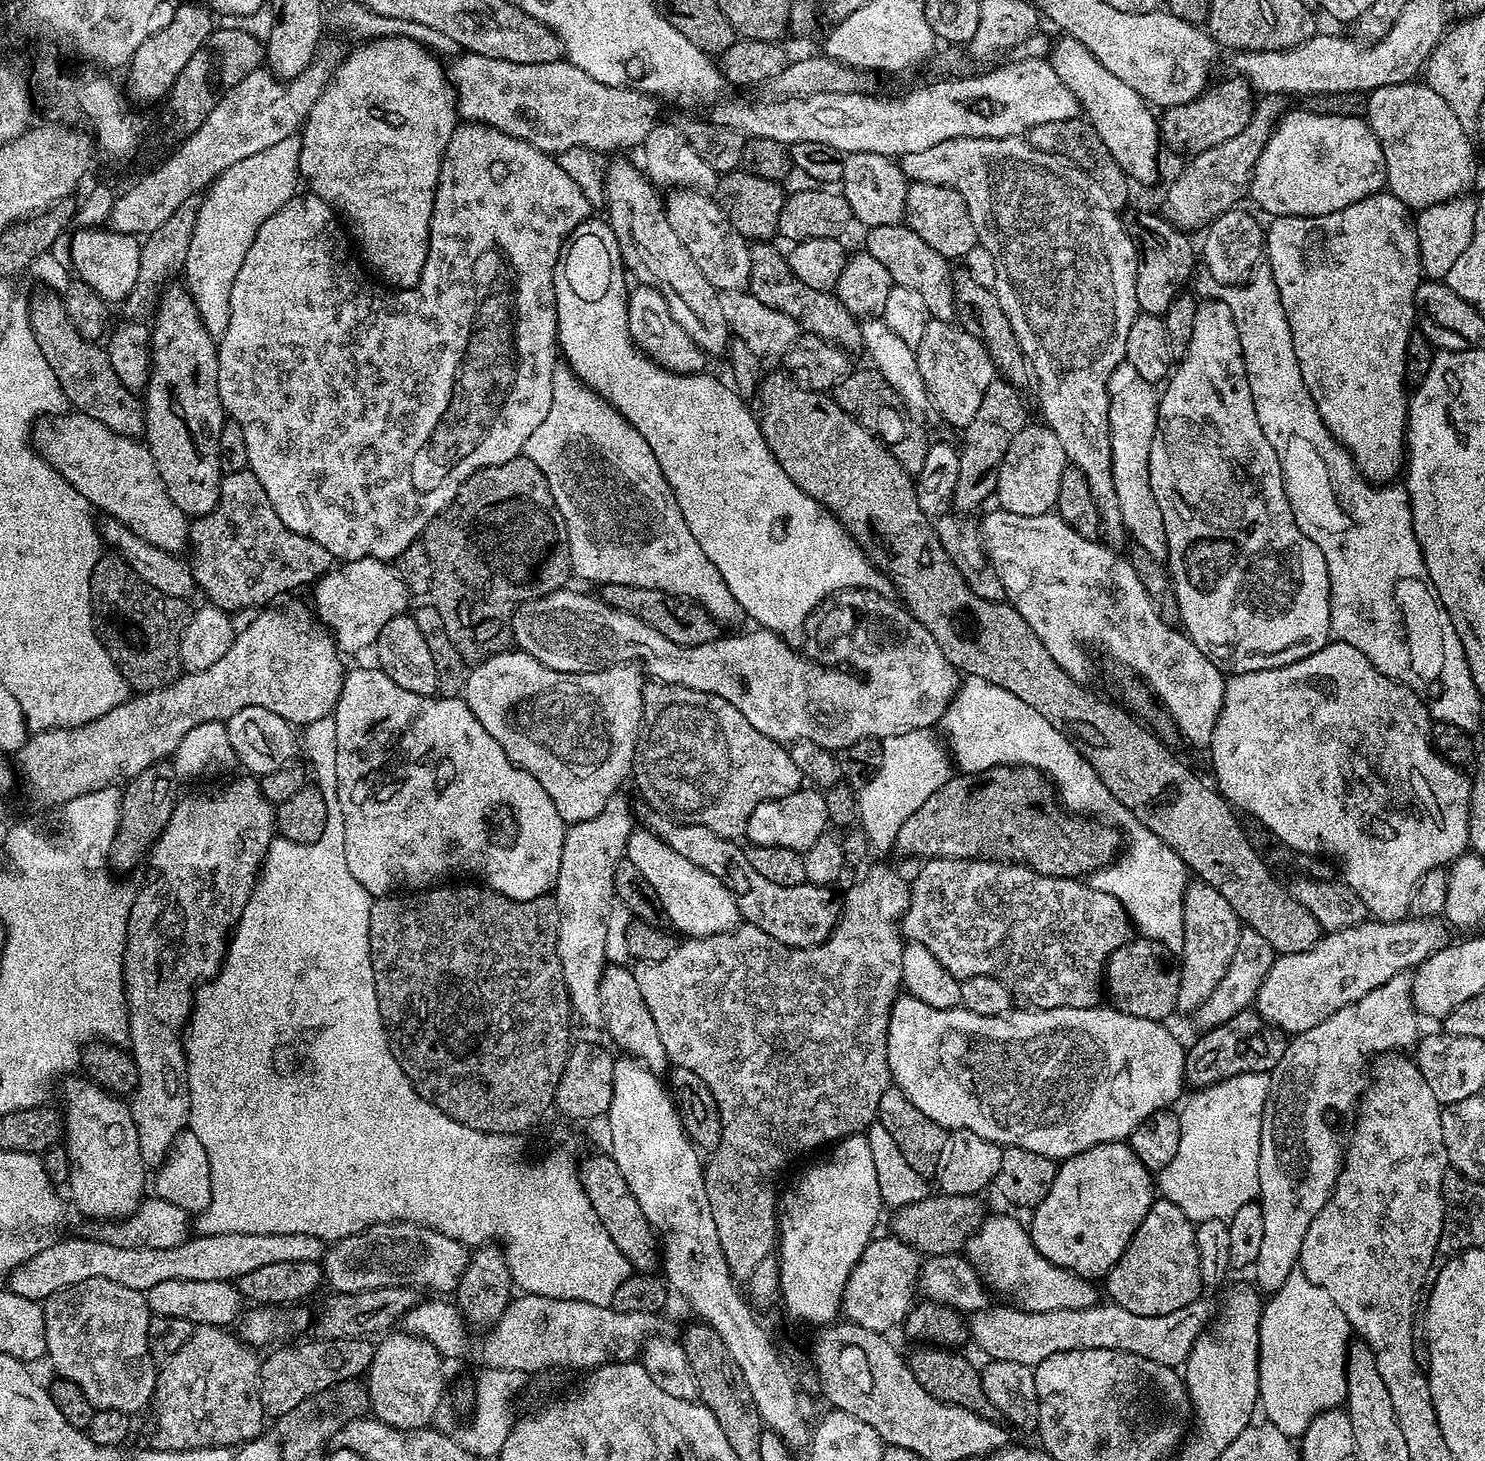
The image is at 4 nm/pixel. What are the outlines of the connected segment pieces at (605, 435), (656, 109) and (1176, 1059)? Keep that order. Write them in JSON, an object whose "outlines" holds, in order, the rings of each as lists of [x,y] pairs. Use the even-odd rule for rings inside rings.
{"outlines":[[[[557,366],[554,370],[550,414],[546,414],[542,426],[538,426],[538,430],[534,430],[534,434],[530,434],[530,438],[526,438],[526,446],[522,455],[530,462],[534,462],[534,466],[538,466],[542,470],[542,474],[550,486],[550,494],[554,494],[554,502],[566,522],[573,577],[578,578],[578,576],[581,576],[582,579],[589,580],[593,586],[602,584],[629,584],[630,586],[642,586],[643,588],[662,590],[663,592],[674,594],[677,598],[691,600],[693,604],[701,604],[718,622],[741,619],[742,613],[738,602],[734,598],[734,594],[730,594],[730,586],[726,584],[722,578],[722,574],[718,572],[718,566],[714,566],[714,562],[710,562],[710,558],[706,558],[706,554],[702,551],[702,546],[698,546],[698,538],[694,538],[694,534],[690,534],[690,526],[686,526],[686,518],[682,518],[682,510],[678,506],[678,502],[674,498],[674,494],[662,474],[662,466],[658,466],[658,458],[654,458],[654,450],[650,450],[646,438],[642,438],[642,434],[638,434],[638,430],[634,425],[629,424],[626,417],[617,408],[613,408],[608,401],[601,398],[598,393],[592,391],[587,384],[581,382],[573,374],[571,368]]],[[[465,51],[460,55],[464,56],[458,57],[453,62],[452,68],[450,64],[450,79],[456,90],[456,106],[459,115],[465,121],[488,124],[491,128],[497,128],[519,140],[530,142],[538,150],[549,154],[559,154],[571,148],[590,148],[594,152],[604,154],[610,148],[632,148],[635,144],[637,147],[643,145],[644,139],[650,134],[652,127],[661,119],[661,101],[657,97],[648,96],[645,92],[635,92],[633,88],[615,88],[614,86],[606,86],[602,82],[594,82],[594,78],[590,78],[590,74],[586,74],[586,70],[578,70],[578,66],[568,63],[567,59],[564,58],[554,62],[542,62],[541,64],[519,64],[518,62],[506,62],[489,56],[479,56],[476,52],[470,51]]],[[[907,994],[896,997],[892,1004],[892,1013],[888,1019],[888,1037],[886,1038],[886,1054],[892,1075],[892,1084],[910,1098],[912,1105],[920,1110],[930,1122],[945,1130],[965,1128],[978,1138],[986,1138],[990,1142],[1004,1148],[1025,1148],[1034,1150],[1034,1154],[1042,1154],[1054,1161],[1068,1160],[1074,1154],[1082,1154],[1099,1144],[1124,1142],[1131,1137],[1132,1131],[1150,1114],[1165,1111],[1176,1099],[1181,1099],[1180,1091],[1186,1088],[1184,1078],[1185,1045],[1170,1029],[1158,1020],[1134,1018],[1125,1012],[1119,1012],[1111,1006],[1095,1008],[1038,1008],[1035,1010],[1016,1010],[1007,1016],[983,1016],[974,1014],[965,1008],[935,1008],[926,1006],[918,998]]]]}

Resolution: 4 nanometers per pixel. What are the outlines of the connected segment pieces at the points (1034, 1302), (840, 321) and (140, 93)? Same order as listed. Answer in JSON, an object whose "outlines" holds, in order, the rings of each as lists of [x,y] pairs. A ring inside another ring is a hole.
{"outlines":[[[[985,1215],[980,1227],[964,1244],[962,1252],[993,1293],[1005,1292],[1013,1296],[1016,1299],[1013,1301],[1026,1312],[1082,1310],[1097,1303],[1097,1285],[1042,1258],[1034,1246],[1031,1231],[1025,1225],[1023,1228],[1012,1216]]],[[[756,242],[751,245],[748,288],[752,296],[758,298],[758,302],[766,302],[766,306],[774,310],[782,310],[782,314],[790,314],[790,318],[794,318],[794,322],[805,333],[821,336],[849,354],[860,352],[864,347],[860,333],[861,321],[850,310],[846,310],[846,306],[842,306],[842,302],[832,292],[814,290],[806,286],[806,282],[800,282],[790,270],[785,253],[780,253],[774,245],[772,242]]],[[[207,3],[178,5],[173,10],[168,25],[165,28],[157,27],[148,35],[146,42],[142,42],[138,50],[134,50],[132,59],[126,65],[127,95],[133,101],[141,100],[144,104],[152,104],[155,100],[163,101],[178,74],[182,74],[182,66],[190,62],[194,50],[198,50],[198,46],[202,46],[202,42],[206,42],[206,38],[211,34],[214,27],[212,19],[214,16]]]]}

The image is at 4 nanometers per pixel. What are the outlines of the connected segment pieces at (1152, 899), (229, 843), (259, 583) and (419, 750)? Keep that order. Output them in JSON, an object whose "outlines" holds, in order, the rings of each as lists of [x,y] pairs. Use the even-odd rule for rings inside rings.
{"outlines":[[[[964,676],[960,687],[956,690],[956,697],[952,699],[952,705],[946,710],[942,721],[943,728],[946,735],[952,736],[952,756],[956,759],[957,769],[961,773],[979,774],[998,766],[1037,768],[1054,785],[1059,803],[1069,813],[1087,814],[1089,817],[1099,818],[1115,826],[1123,835],[1125,832],[1128,835],[1128,849],[1125,850],[1124,857],[1122,852],[1119,858],[1113,859],[1105,868],[1099,868],[1097,872],[1091,873],[1091,887],[1112,897],[1128,913],[1135,931],[1137,928],[1140,931],[1137,933],[1141,937],[1158,942],[1161,949],[1168,951],[1169,948],[1172,954],[1180,953],[1184,945],[1182,926],[1184,891],[1188,889],[1190,883],[1190,873],[1185,868],[1182,858],[1178,858],[1178,854],[1174,854],[1174,850],[1170,850],[1170,846],[1166,846],[1166,842],[1162,842],[1158,834],[1146,830],[1146,826],[1142,826],[1142,822],[1138,822],[1138,818],[1134,818],[1134,814],[1130,814],[1130,810],[1126,810],[1126,806],[1122,806],[1118,798],[1114,798],[1114,794],[1106,790],[1106,786],[1102,786],[1102,778],[1094,774],[1094,766],[1090,766],[1090,762],[1082,758],[1080,751],[1062,733],[1054,730],[1054,726],[1050,726],[1050,722],[1046,722],[1046,718],[1042,718],[1042,714],[1038,714],[1034,706],[1022,702],[1018,694],[1010,694],[1010,690],[1002,690],[1002,686],[986,682],[986,678]]],[[[247,779],[220,784],[209,792],[181,795],[176,800],[170,822],[146,856],[148,873],[144,876],[144,885],[136,888],[130,910],[124,947],[124,993],[128,999],[127,1043],[138,1070],[138,1086],[130,1097],[130,1107],[138,1130],[138,1150],[148,1166],[163,1164],[174,1138],[185,1131],[190,1094],[184,1035],[192,1015],[196,990],[204,981],[211,980],[224,965],[232,929],[240,920],[240,913],[254,890],[256,877],[260,875],[264,856],[277,835],[276,808],[264,797],[260,780]]],[[[251,470],[227,473],[220,481],[220,497],[210,510],[210,514],[193,519],[188,529],[190,552],[192,560],[190,567],[196,579],[197,589],[208,595],[209,605],[233,610],[232,608],[259,609],[271,605],[283,592],[292,592],[303,584],[311,585],[321,576],[331,572],[334,567],[334,557],[326,546],[318,546],[310,538],[302,534],[294,534],[282,518],[278,518],[278,510],[270,506],[270,498],[266,498],[266,490],[262,490],[262,482]]],[[[379,667],[372,668],[356,668],[347,673],[342,686],[342,694],[338,698],[334,709],[336,717],[336,737],[338,738],[338,786],[336,787],[336,797],[340,799],[342,806],[342,814],[344,815],[344,825],[346,826],[346,866],[350,866],[350,874],[354,874],[354,878],[358,878],[358,882],[365,890],[371,894],[373,898],[381,896],[390,896],[393,894],[403,893],[405,890],[427,890],[433,886],[439,885],[447,876],[460,876],[465,872],[465,877],[479,878],[486,882],[487,887],[493,888],[498,894],[502,894],[506,898],[514,898],[515,900],[529,900],[530,898],[538,898],[553,891],[556,875],[558,874],[558,866],[562,862],[562,842],[566,825],[564,819],[558,814],[558,810],[554,806],[554,802],[550,798],[550,794],[546,794],[546,790],[542,790],[542,782],[538,782],[538,778],[534,778],[526,770],[522,770],[514,762],[510,762],[510,758],[506,754],[506,750],[502,750],[502,746],[498,746],[498,742],[494,742],[494,738],[490,736],[482,726],[482,722],[478,722],[478,718],[474,718],[474,714],[470,710],[470,706],[465,704],[460,698],[437,698],[436,696],[419,696],[410,690],[402,690],[402,686],[398,686],[398,682],[394,682]]]]}

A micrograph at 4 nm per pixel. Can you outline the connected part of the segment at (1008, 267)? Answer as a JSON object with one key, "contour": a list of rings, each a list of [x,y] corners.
{"contour":[[[1019,136],[1006,138],[950,138],[946,142],[938,142],[938,146],[929,146],[916,154],[906,154],[898,160],[902,174],[911,183],[930,182],[936,186],[946,186],[958,190],[970,210],[970,218],[974,222],[974,230],[979,247],[990,250],[994,254],[996,267],[996,287],[994,289],[1002,310],[1006,310],[1006,318],[1010,318],[1010,326],[1014,330],[1014,338],[1018,338],[1018,346],[1022,346],[1022,354],[1028,359],[1028,366],[1034,380],[1040,383],[1040,412],[1043,423],[1058,434],[1058,442],[1062,442],[1062,450],[1066,450],[1071,467],[1082,470],[1090,482],[1090,494],[1094,494],[1095,505],[1100,511],[1102,536],[1109,545],[1120,546],[1126,540],[1122,510],[1118,510],[1118,494],[1114,491],[1114,474],[1112,473],[1112,439],[1110,438],[1110,417],[1108,417],[1108,388],[1114,370],[1119,364],[1125,363],[1126,337],[1130,335],[1130,326],[1140,312],[1136,297],[1136,271],[1138,258],[1136,247],[1130,238],[1127,227],[1118,215],[1117,209],[1111,207],[1103,195],[1097,191],[1095,182],[1074,164],[1067,160],[1038,150],[1028,144],[1027,139]]]}

